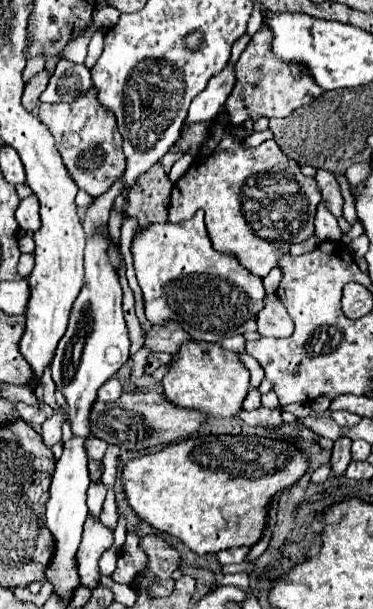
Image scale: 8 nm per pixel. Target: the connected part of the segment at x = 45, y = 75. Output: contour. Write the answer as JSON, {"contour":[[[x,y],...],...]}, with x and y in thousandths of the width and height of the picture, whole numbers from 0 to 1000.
{"contour":[[[118,113],[118,117],[107,117],[102,123],[91,123],[91,126],[70,136],[64,159],[59,159],[59,172],[64,172],[75,182],[86,182],[86,179],[97,176],[107,153],[113,153],[113,149],[123,146],[123,140],[129,140],[129,130],[134,130],[134,120]]]}

